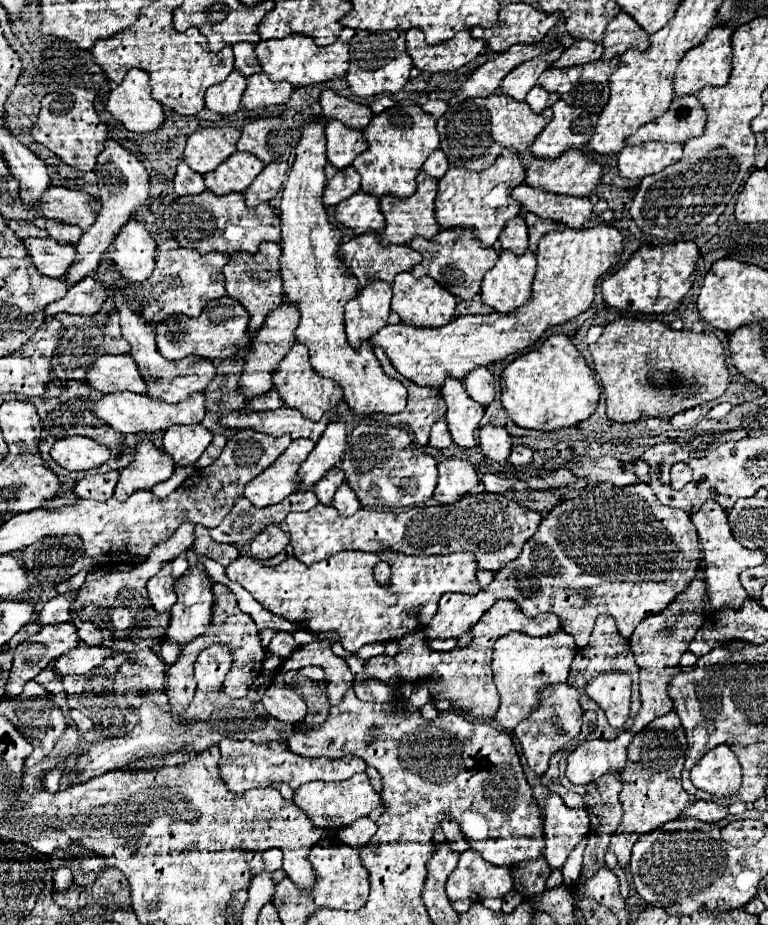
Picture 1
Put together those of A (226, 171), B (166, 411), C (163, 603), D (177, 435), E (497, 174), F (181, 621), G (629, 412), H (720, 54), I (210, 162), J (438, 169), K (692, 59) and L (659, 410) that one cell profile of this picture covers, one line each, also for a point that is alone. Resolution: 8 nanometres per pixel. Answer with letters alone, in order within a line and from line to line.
A
B
C
D
E
F
G L
H K
I
J

